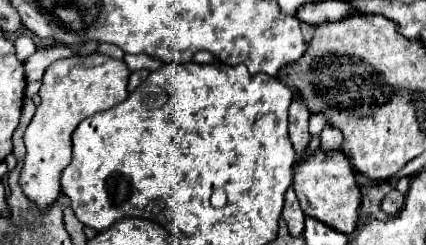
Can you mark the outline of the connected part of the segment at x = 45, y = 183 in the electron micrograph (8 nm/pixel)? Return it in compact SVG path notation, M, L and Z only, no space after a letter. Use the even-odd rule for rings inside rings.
M102 54L92 56L72 56L56 60L44 74L40 86L40 106L24 134L26 158L20 170L20 186L24 194L38 206L46 210L60 198L60 172L70 164L72 158L72 132L76 126L96 112L114 108L128 98L128 76L130 70L122 60L108 58Z

